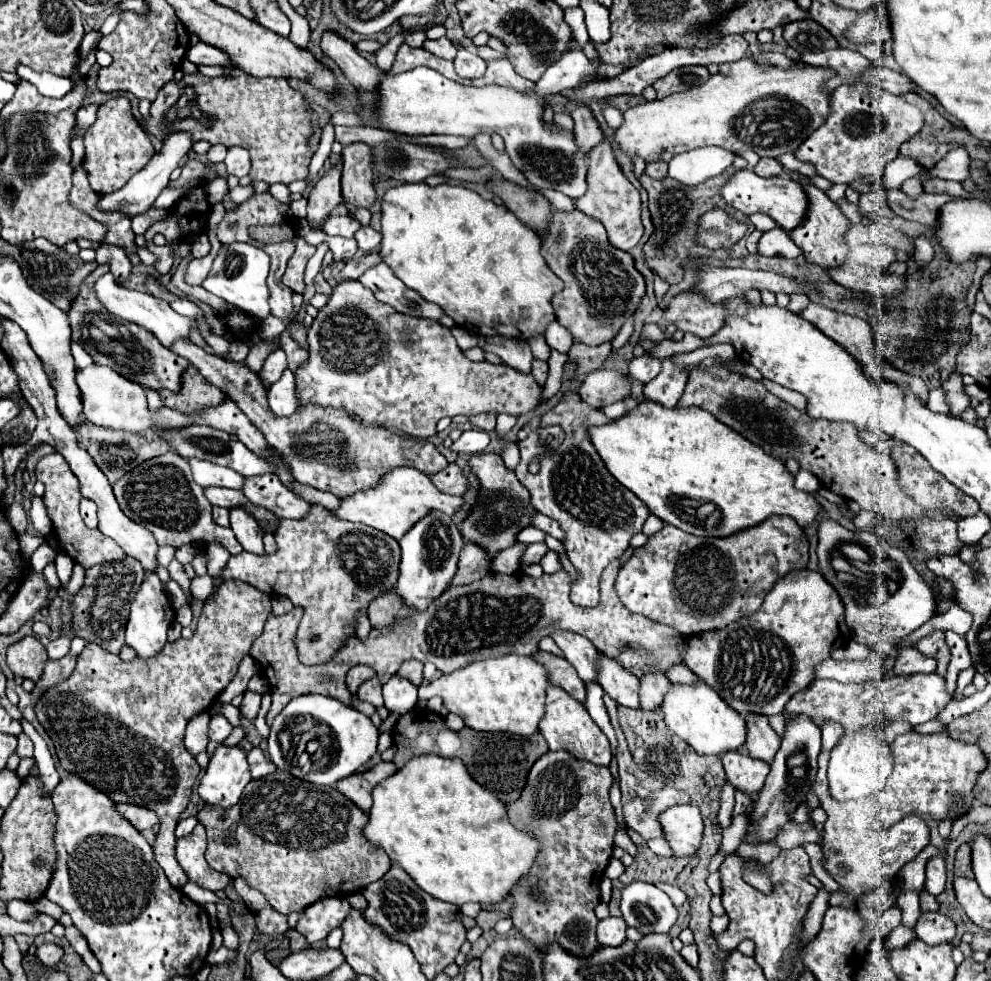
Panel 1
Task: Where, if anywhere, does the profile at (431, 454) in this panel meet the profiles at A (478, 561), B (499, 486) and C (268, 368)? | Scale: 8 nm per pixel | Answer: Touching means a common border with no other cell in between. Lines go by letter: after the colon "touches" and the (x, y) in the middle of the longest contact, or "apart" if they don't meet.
A: apart
B: apart
C: touches (261, 380)

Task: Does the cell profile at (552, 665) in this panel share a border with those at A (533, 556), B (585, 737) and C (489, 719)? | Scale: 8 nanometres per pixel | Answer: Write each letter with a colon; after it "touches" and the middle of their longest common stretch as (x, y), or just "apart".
A: apart
B: touches (566, 692)
C: touches (543, 666)

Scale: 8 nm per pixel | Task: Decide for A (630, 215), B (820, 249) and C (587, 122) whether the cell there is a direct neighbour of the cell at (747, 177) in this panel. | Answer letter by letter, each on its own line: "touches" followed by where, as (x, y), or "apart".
A: apart
B: touches (806, 206)
C: apart

